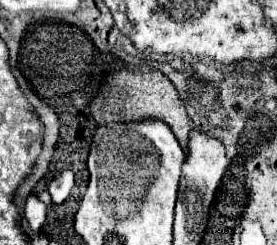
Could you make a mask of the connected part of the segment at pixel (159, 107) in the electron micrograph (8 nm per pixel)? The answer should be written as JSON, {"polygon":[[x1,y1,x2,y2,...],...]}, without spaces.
{"polygon":[[142,65,138,69,122,69,118,73,108,75,108,79,104,81,96,99,90,105,90,113,92,117,96,117,98,125,106,125,110,121,160,119,172,129,180,147,188,149,188,131,192,131,192,123,184,109,184,103,178,97,172,81,148,65]]}

